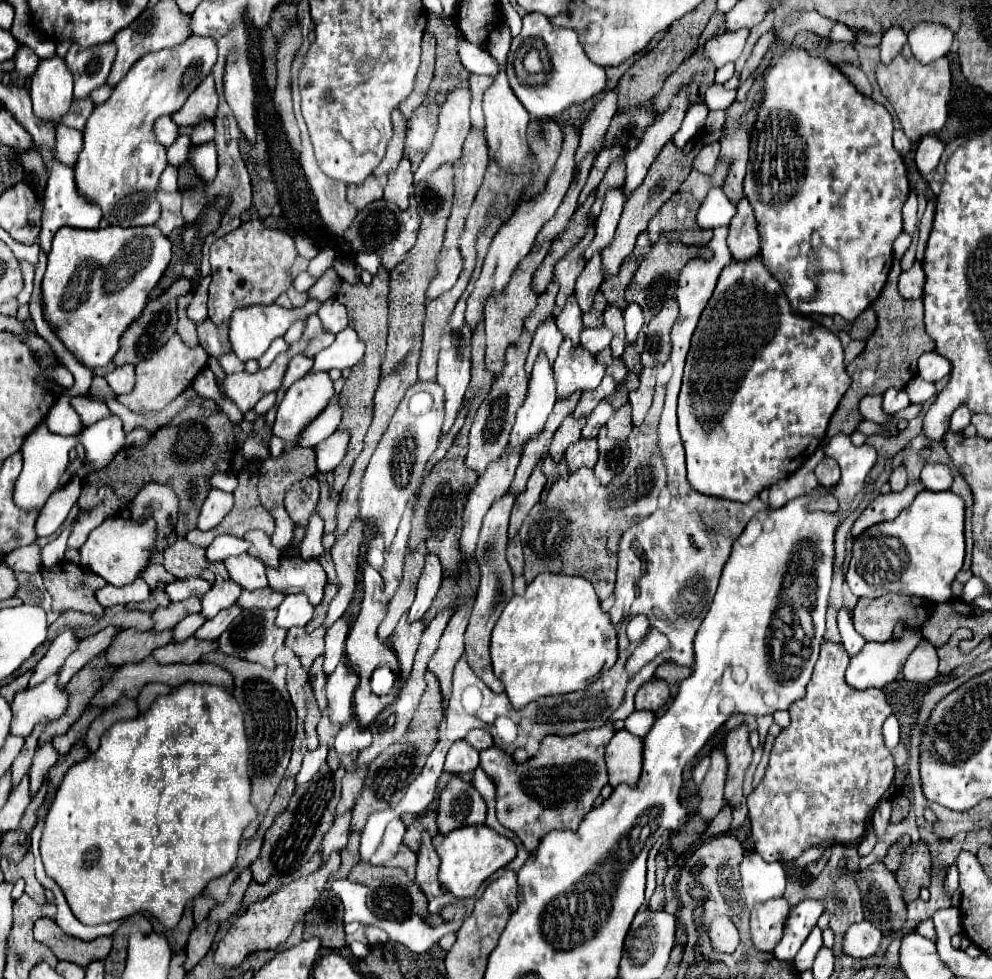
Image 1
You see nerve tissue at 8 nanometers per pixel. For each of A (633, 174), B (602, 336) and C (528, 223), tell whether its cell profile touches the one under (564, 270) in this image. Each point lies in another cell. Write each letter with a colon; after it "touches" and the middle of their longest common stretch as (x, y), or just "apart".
A: apart
B: apart
C: apart

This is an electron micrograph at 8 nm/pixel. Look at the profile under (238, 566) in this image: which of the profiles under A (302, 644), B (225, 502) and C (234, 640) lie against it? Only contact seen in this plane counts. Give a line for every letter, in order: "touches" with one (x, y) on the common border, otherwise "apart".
A: apart
B: apart
C: apart

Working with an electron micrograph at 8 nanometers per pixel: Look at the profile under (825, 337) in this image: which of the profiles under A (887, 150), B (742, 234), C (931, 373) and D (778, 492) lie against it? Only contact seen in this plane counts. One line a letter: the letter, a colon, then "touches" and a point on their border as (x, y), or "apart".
A: touches (775, 279)
B: touches (745, 261)
C: apart
D: touches (796, 469)

